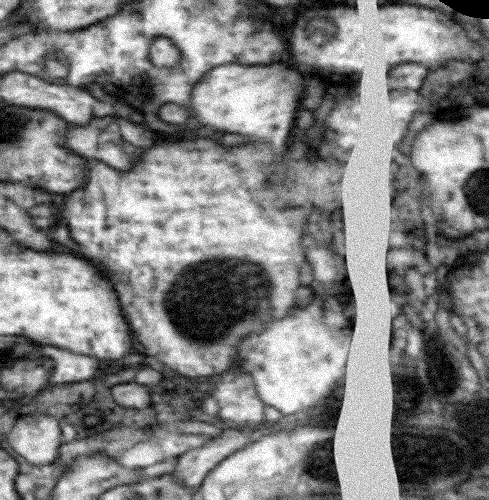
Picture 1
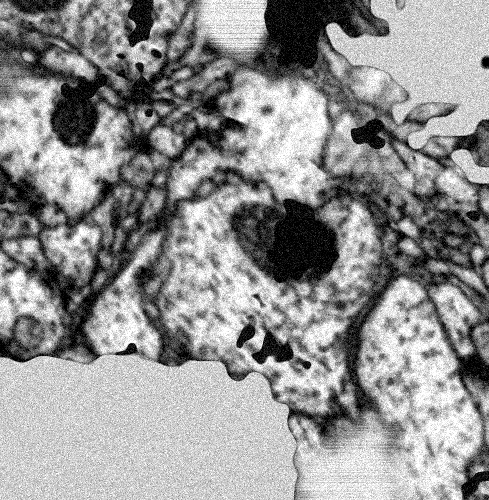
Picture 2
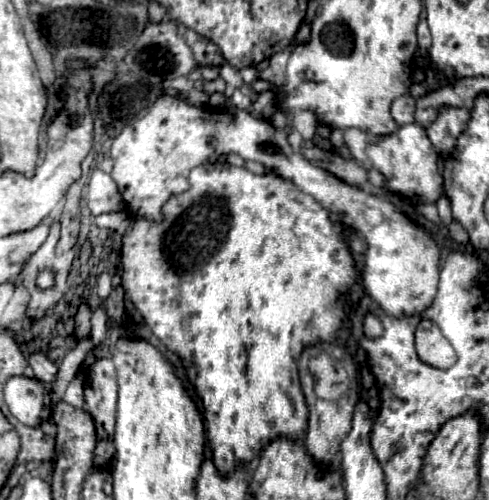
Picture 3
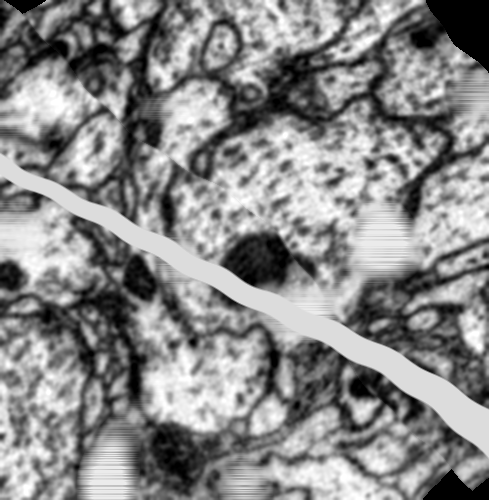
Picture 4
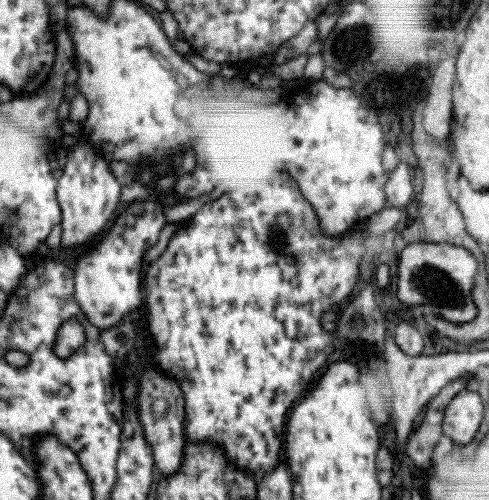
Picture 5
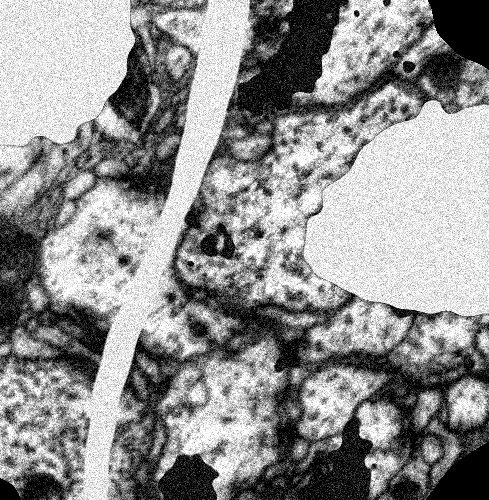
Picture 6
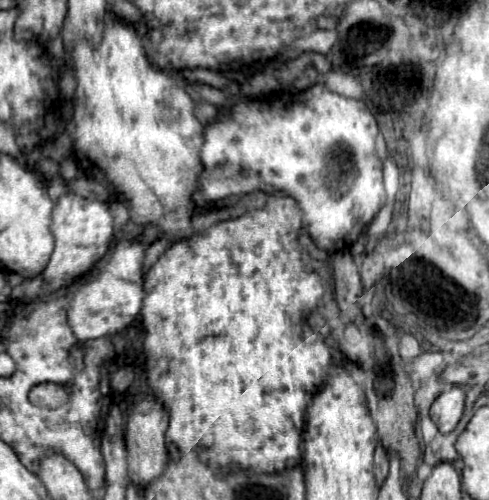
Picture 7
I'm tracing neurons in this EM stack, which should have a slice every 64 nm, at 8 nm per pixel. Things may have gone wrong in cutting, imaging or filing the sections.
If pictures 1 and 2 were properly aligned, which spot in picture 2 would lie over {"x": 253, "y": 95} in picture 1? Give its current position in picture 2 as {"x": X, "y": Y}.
{"x": 110, "y": 330}

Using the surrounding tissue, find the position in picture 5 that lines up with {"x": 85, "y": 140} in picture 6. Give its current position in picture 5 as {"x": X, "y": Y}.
{"x": 428, "y": 215}

